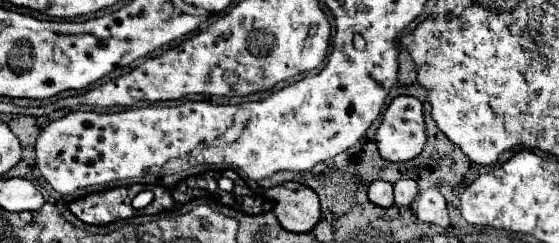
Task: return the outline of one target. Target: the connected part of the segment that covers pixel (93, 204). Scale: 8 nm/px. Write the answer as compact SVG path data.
M141 186L131 188L111 188L105 192L95 192L85 198L77 198L69 202L69 210L85 224L103 226L109 222L115 222L119 218L131 218L141 214L143 210L135 210L131 206L131 200L141 190Z

